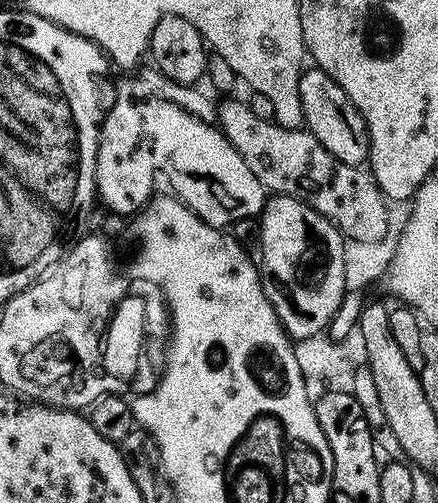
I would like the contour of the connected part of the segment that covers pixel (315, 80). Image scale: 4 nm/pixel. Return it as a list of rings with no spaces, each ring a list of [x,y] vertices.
[[[313,67],[304,72],[300,93],[308,131],[340,162],[353,167],[364,166],[370,160],[371,136],[364,117],[345,95],[345,91],[318,67]]]

